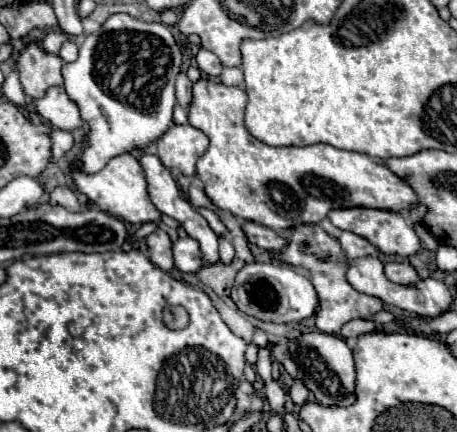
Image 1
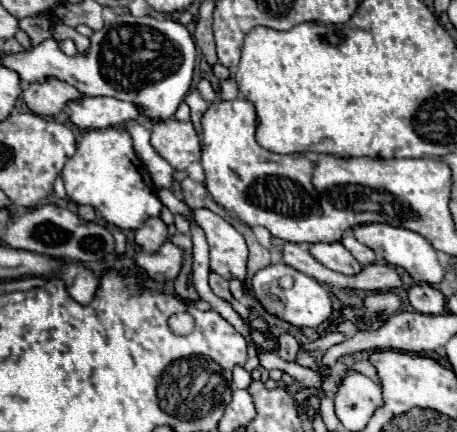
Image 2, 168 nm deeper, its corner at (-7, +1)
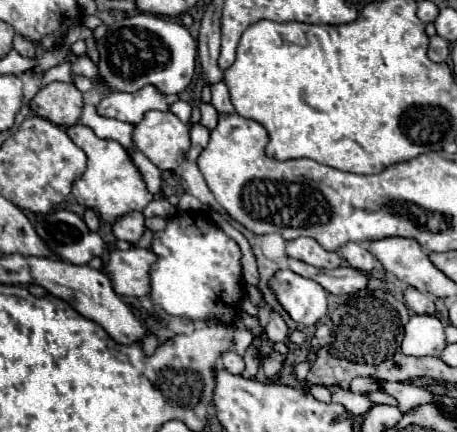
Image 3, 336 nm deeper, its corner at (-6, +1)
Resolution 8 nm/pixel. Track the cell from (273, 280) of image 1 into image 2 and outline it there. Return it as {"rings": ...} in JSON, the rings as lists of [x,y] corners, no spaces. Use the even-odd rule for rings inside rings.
{"rings":[[[268,265],[264,267],[262,271],[258,271],[252,279],[252,289],[254,289],[254,295],[256,299],[264,305],[264,309],[296,327],[318,327],[322,325],[324,321],[330,319],[332,315],[332,305],[330,305],[330,295],[326,291],[324,285],[320,285],[316,279],[308,277],[308,275],[302,275],[298,273],[296,269],[288,267],[288,265]],[[284,275],[290,275],[292,283],[288,289],[284,289],[280,285],[280,279]]]}

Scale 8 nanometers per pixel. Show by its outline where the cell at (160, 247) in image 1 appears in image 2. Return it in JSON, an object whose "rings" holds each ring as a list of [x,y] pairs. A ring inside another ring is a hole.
{"rings":[[[160,217],[146,219],[144,227],[136,229],[136,233],[134,233],[134,241],[148,253],[158,251],[158,247],[166,241],[166,237],[168,237],[166,225],[164,225],[164,221]]]}

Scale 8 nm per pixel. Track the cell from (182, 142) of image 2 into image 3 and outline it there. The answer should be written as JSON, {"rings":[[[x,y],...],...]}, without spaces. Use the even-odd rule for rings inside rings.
{"rings":[[[149,111],[141,123],[135,125],[133,131],[133,139],[137,149],[151,161],[155,163],[159,169],[163,171],[175,171],[183,161],[185,155],[191,147],[191,139],[189,139],[189,127],[185,123],[181,123],[171,111]]]}

